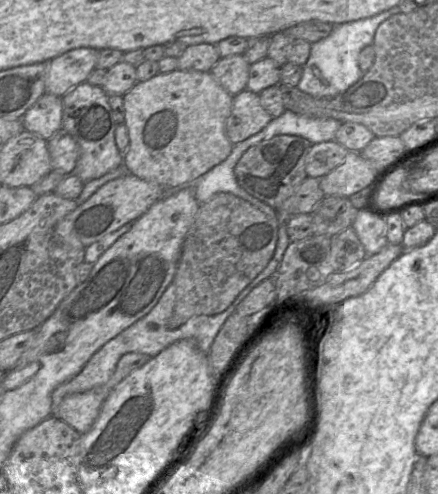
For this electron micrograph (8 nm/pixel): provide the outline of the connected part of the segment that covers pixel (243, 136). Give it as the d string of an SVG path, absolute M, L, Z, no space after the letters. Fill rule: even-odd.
M245 89L233 97L225 132L235 145L260 132L272 119L263 108L259 94Z

